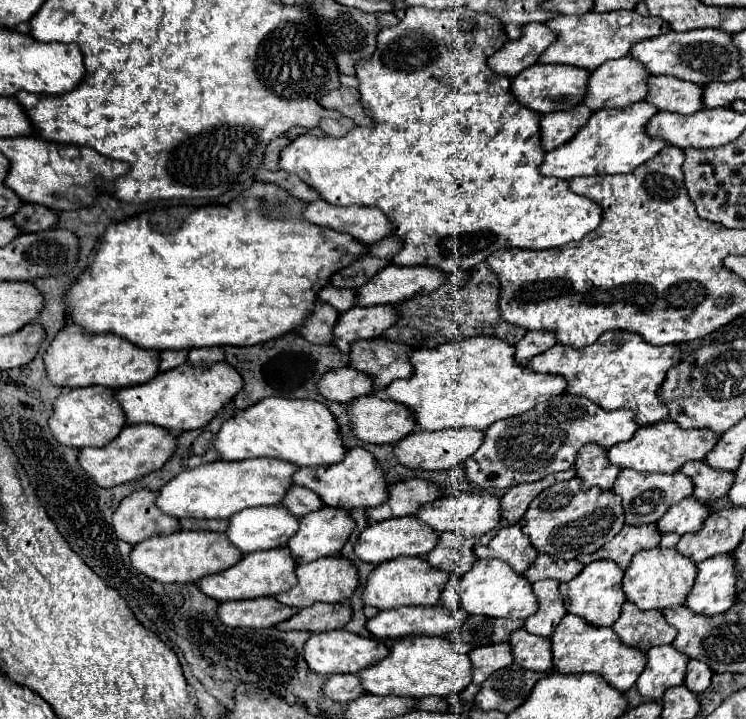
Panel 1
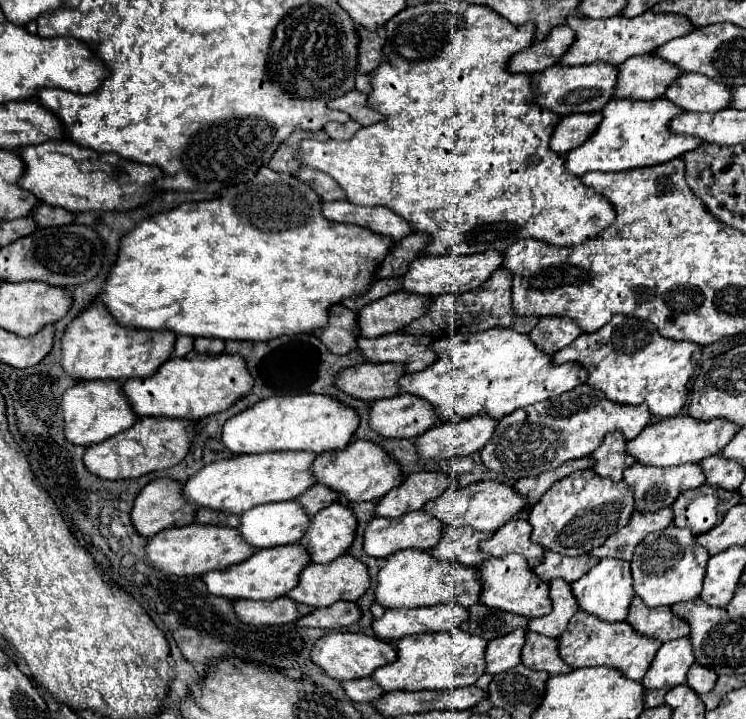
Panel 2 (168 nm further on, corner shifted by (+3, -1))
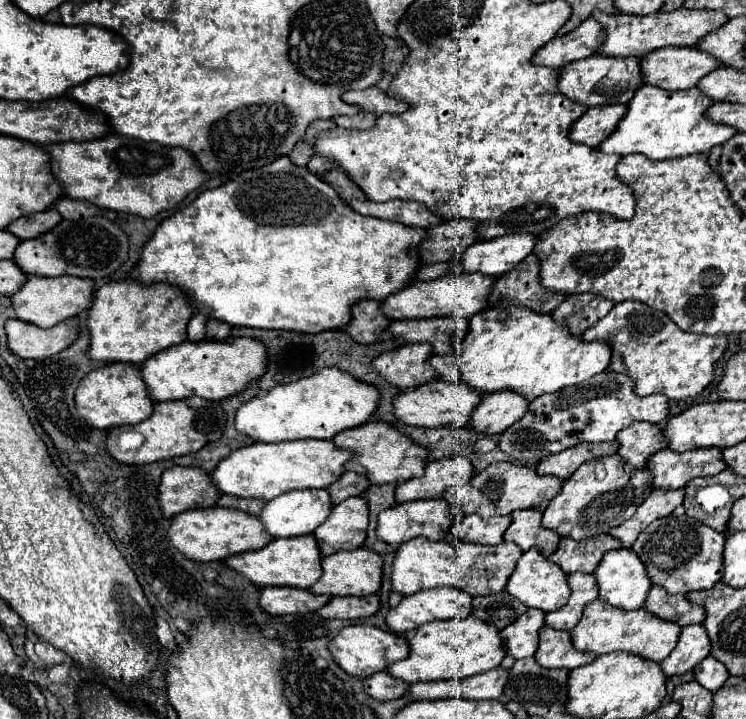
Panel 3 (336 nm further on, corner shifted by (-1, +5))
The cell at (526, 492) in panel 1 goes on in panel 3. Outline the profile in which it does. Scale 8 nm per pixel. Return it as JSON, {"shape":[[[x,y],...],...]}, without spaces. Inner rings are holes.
{"shape":[[[582,442],[578,446],[572,446],[570,450],[564,450],[562,454],[552,454],[550,458],[542,460],[536,468],[538,474],[544,476],[556,476],[560,480],[568,480],[570,474],[586,460],[616,454],[618,442],[602,442],[602,444],[590,444]]]}

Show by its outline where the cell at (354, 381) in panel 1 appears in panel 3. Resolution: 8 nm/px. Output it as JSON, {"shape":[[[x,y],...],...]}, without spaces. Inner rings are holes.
{"shape":[[[414,344],[414,346],[398,346],[396,350],[384,352],[372,362],[372,370],[378,372],[388,384],[406,390],[414,386],[422,386],[434,380],[434,370],[428,366],[428,358],[432,354],[430,344]]]}

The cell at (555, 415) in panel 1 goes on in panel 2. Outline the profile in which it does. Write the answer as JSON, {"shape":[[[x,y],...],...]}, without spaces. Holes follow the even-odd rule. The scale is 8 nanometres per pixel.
{"shape":[[[580,384],[562,396],[532,404],[530,408],[520,408],[518,412],[504,416],[498,422],[490,442],[482,448],[482,462],[486,468],[504,474],[506,478],[520,480],[524,476],[536,476],[546,470],[554,470],[566,460],[590,456],[594,448],[602,444],[608,432],[622,430],[626,440],[632,440],[650,422],[652,416],[646,404],[614,404],[612,400],[606,400],[602,392],[590,388],[590,384]]]}

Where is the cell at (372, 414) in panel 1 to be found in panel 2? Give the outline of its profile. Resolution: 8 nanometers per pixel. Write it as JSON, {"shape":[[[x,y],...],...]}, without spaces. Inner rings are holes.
{"shape":[[[410,394],[376,400],[370,408],[370,428],[386,438],[418,438],[436,424],[430,404]]]}

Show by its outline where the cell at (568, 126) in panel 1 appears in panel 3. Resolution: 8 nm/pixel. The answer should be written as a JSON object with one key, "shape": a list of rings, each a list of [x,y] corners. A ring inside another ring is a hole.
{"shape":[[[594,106],[588,108],[570,128],[570,140],[578,144],[586,144],[590,148],[598,146],[602,138],[612,134],[614,126],[620,122],[622,114],[626,112],[626,106]]]}

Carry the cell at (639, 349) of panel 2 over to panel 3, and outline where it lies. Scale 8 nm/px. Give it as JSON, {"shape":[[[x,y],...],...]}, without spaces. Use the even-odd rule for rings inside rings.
{"shape":[[[626,300],[616,304],[610,314],[590,326],[582,340],[606,340],[612,348],[612,360],[608,370],[626,374],[634,380],[634,392],[638,396],[664,394],[670,400],[686,400],[700,394],[714,376],[714,362],[724,354],[726,336],[700,336],[678,330],[666,314],[648,310],[646,304]]]}

